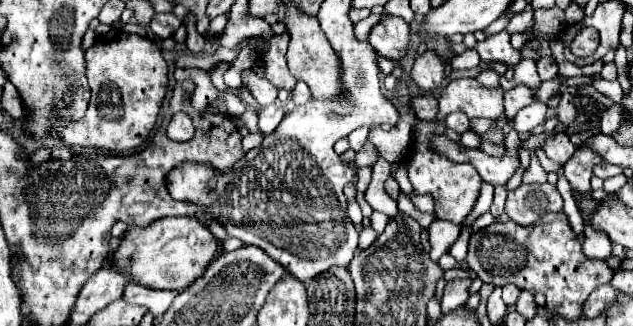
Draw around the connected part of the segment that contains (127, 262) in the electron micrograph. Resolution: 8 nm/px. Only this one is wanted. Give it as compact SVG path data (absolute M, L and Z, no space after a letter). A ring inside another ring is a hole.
M164 217L146 227L130 225L108 257L108 263L114 265L118 273L126 271L126 277L130 277L132 283L148 285L148 289L184 291L196 277L200 277L200 273L204 273L218 253L218 243L202 221L196 217Z

